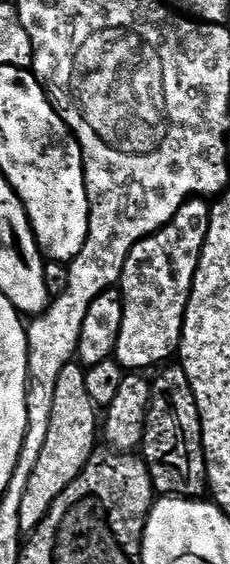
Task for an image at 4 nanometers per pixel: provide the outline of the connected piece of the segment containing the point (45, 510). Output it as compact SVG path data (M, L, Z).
M74 360L63 368L55 387L55 405L51 407L51 425L47 431L47 441L43 443L43 452L39 452L39 460L35 464L35 472L31 472L31 480L27 480L27 492L23 492L23 501L19 503L19 528L22 535L28 536L39 528L39 524L51 512L51 504L63 496L65 489L83 472L87 460L91 460L93 451L99 446L99 410L93 405L91 396L87 396L86 367Z

